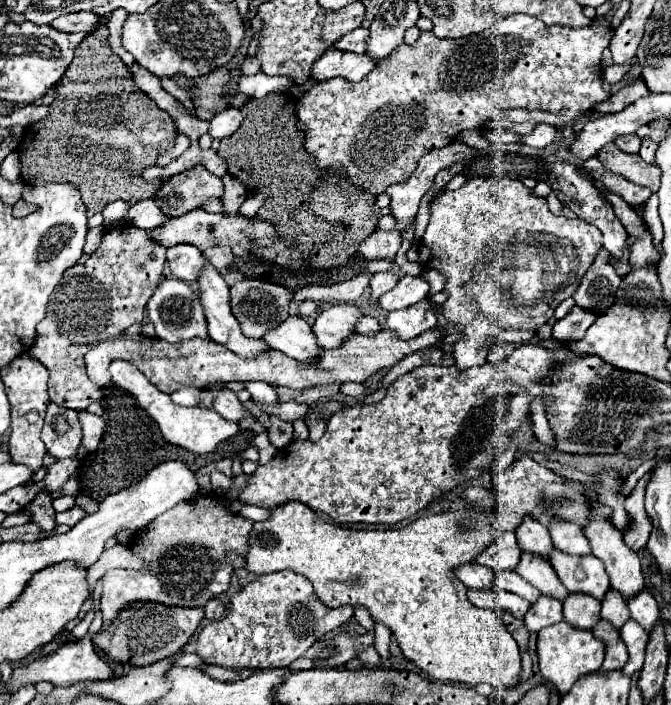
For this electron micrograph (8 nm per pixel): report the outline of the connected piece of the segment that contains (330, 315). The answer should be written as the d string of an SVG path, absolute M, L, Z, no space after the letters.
M334 304L318 314L312 332L316 334L320 346L336 348L354 330L354 324L360 318L362 312L354 304Z

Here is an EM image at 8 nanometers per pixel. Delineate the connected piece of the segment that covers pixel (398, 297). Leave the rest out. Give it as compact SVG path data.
M402 276L400 282L386 292L380 298L380 306L390 312L390 310L400 310L400 308L408 308L414 302L420 302L428 296L428 282L422 280L420 276Z

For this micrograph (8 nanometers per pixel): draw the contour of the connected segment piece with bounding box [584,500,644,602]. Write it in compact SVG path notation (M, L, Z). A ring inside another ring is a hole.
M596 500L592 502L592 512L590 512L590 524L584 530L586 538L590 540L592 546L592 554L596 558L600 558L606 566L606 572L610 576L610 586L612 590L620 592L622 598L628 602L632 600L632 596L636 596L640 592L640 588L644 588L644 576L640 572L640 558L624 544L622 534L612 526L610 522L610 508L598 504Z

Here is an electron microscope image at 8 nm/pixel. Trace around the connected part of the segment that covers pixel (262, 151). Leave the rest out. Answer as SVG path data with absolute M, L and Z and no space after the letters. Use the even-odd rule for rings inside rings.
M270 94L262 100L248 98L248 102L240 108L244 120L240 128L224 138L218 148L218 156L226 160L228 174L238 178L250 194L254 194L260 188L268 188L268 196L262 204L262 208L256 212L254 218L260 218L260 222L272 222L284 238L292 238L300 250L288 250L284 242L276 242L276 246L268 246L260 250L260 246L252 246L252 254L258 258L264 258L268 262L274 262L286 270L300 270L300 268L314 268L314 270L330 270L340 268L350 262L350 258L358 252L360 242L376 230L380 208L376 206L376 196L362 186L356 186L348 180L348 176L340 174L338 170L320 170L314 162L314 158L304 150L304 142L296 128L296 98L292 94Z

